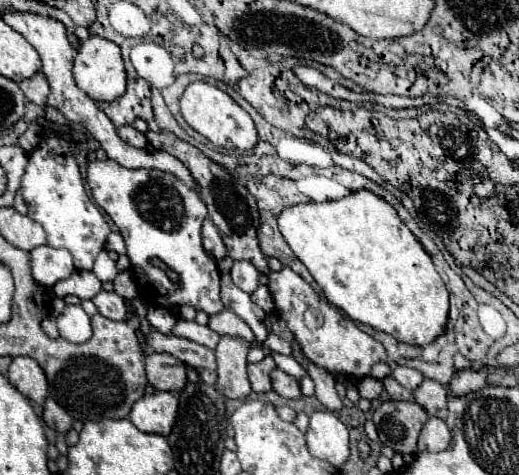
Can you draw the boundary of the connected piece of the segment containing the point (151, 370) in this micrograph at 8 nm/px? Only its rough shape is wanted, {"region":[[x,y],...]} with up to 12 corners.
{"region":[[149,353],[147,381],[159,391],[179,393],[187,367],[169,353]]}

